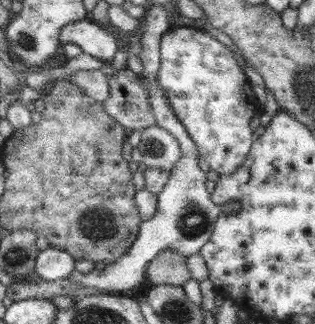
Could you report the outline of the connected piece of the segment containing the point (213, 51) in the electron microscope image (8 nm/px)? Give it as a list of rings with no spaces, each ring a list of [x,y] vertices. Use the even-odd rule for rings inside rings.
[[[175,26],[161,35],[159,68],[156,83],[162,88],[173,114],[179,119],[189,138],[195,143],[199,157],[219,176],[235,172],[243,164],[252,140],[258,100],[244,72],[239,69],[229,49],[196,26]]]

